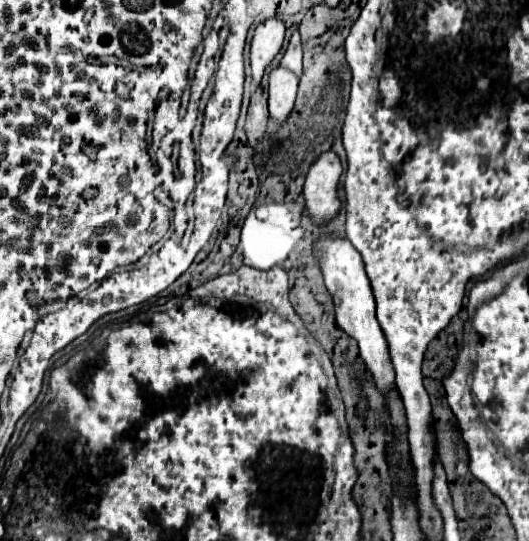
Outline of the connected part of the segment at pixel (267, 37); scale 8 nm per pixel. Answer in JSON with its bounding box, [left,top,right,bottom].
[251,17,285,83]

